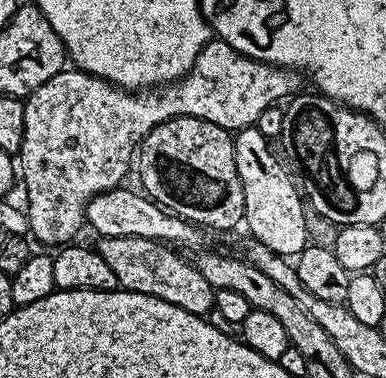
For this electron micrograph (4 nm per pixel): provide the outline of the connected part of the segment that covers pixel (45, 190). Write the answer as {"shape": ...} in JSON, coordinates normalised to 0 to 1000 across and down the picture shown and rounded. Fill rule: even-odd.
{"shape":[[[565,103],[539,106],[536,122],[516,138],[500,177],[477,204],[420,233],[391,230],[378,241],[313,235],[210,183],[166,180],[161,193],[137,198],[127,220],[106,220],[106,230],[96,230],[65,267],[65,357],[44,407],[44,437],[54,450],[54,479],[70,487],[65,561],[78,624],[93,640],[101,635],[111,648],[140,653],[192,640],[205,603],[218,603],[225,540],[254,511],[306,500],[321,487],[319,466],[337,447],[342,455],[355,397],[396,336],[451,310],[508,310],[562,325],[562,336],[575,341],[648,341],[666,331],[668,307],[689,286],[772,249],[780,235],[775,214],[777,196],[725,172],[692,172],[684,161],[645,156],[593,124],[593,114]]]}

